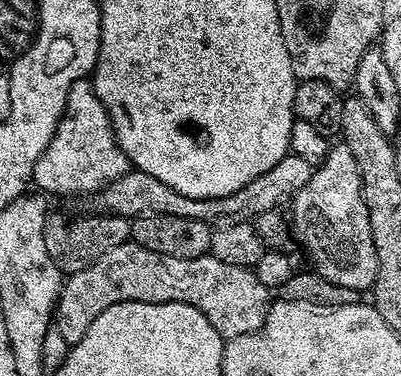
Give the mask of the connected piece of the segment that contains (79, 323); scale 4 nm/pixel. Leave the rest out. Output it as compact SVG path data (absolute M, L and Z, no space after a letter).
M126 241L121 247L113 247L109 255L101 255L97 263L85 267L81 271L70 274L63 282L63 290L59 293L59 301L55 304L53 318L54 332L59 334L67 347L81 343L85 331L89 331L89 323L101 315L101 311L109 311L117 303L140 301L141 303L185 303L197 307L224 339L238 339L255 333L265 323L267 311L273 304L272 290L257 279L254 268L233 263L221 263L221 259L213 256L185 259L184 257L163 257L159 253L141 247L136 241Z

